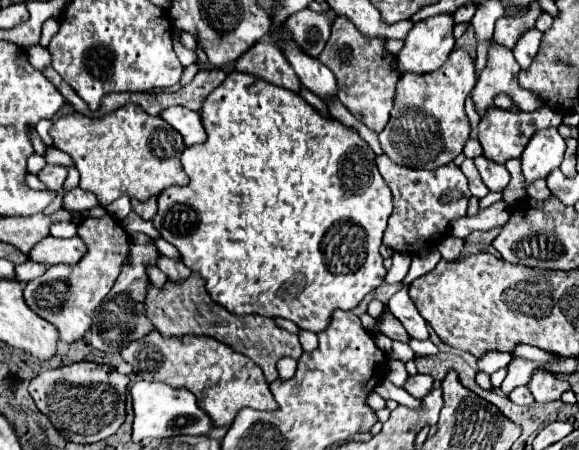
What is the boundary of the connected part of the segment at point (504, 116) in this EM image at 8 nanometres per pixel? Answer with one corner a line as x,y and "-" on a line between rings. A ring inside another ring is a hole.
545,105
533,113
511,113
511,111
493,107
489,113
483,115
483,119
479,123
479,143
483,147
483,155
501,165
507,163
509,159
519,159
535,131
545,129
545,127
559,127
561,119
563,119
563,115
557,115
557,111
553,111
551,107
545,107

